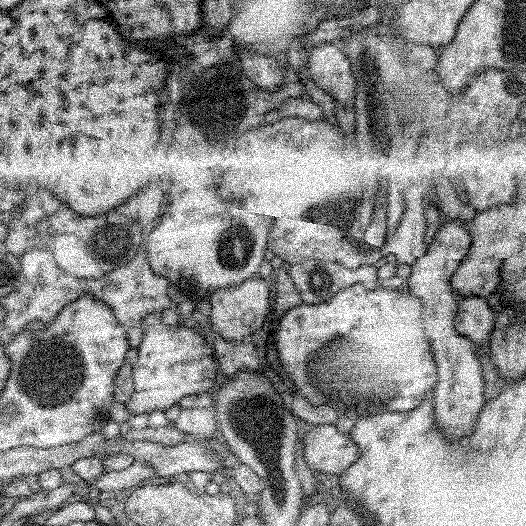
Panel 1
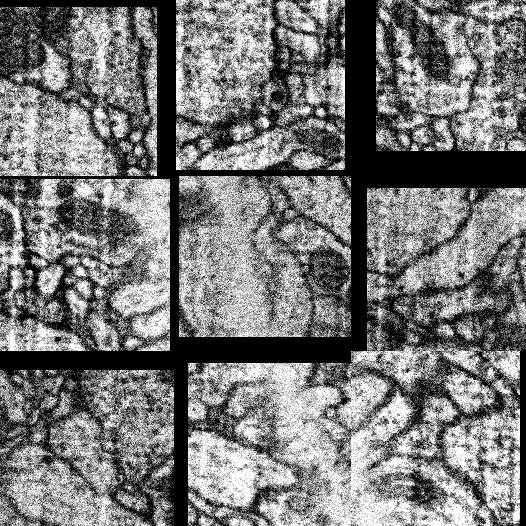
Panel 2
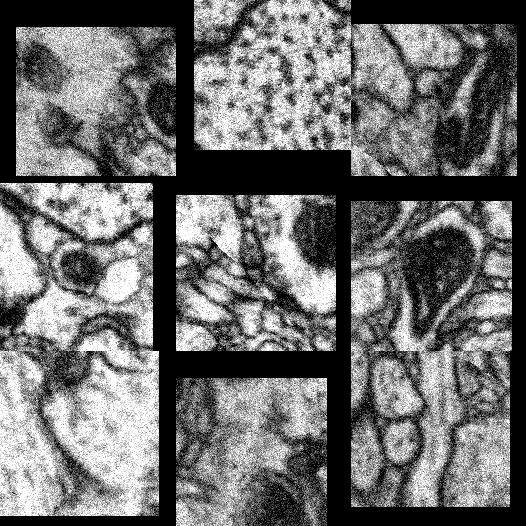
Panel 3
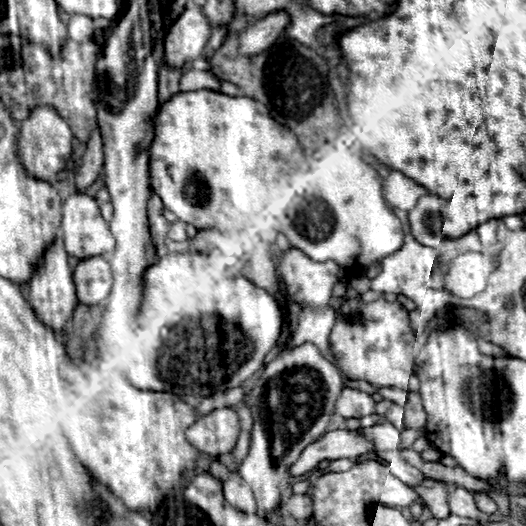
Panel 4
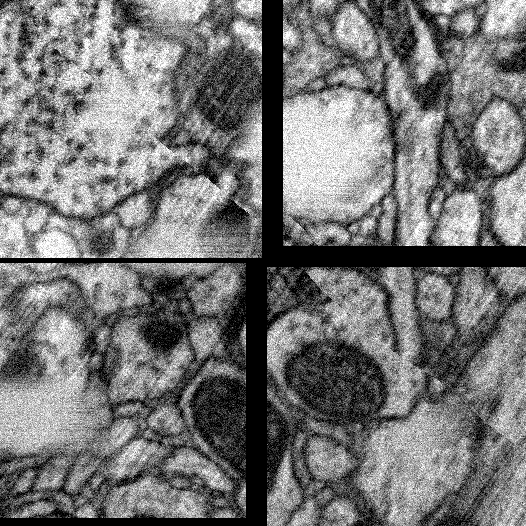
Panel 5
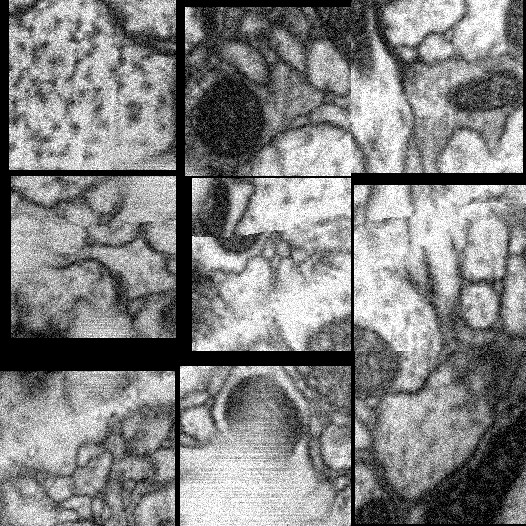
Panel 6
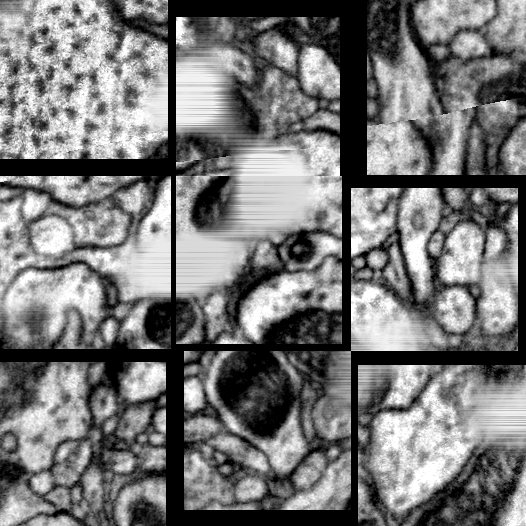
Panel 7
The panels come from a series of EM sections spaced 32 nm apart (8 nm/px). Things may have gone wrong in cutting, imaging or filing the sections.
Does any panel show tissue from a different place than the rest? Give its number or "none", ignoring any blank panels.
2

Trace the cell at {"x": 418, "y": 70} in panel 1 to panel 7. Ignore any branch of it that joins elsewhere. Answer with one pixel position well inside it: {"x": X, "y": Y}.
{"x": 468, "y": 44}

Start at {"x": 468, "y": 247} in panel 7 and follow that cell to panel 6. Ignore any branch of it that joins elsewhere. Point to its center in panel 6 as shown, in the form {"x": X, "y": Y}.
{"x": 483, "y": 260}

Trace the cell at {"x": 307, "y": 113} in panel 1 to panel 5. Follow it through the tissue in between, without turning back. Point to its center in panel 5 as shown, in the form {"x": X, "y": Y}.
{"x": 345, "y": 75}

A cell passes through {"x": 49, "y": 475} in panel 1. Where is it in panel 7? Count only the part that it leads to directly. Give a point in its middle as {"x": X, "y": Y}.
{"x": 42, "y": 483}

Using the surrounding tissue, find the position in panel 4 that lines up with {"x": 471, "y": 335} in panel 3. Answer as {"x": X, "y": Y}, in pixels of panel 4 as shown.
{"x": 325, "y": 473}

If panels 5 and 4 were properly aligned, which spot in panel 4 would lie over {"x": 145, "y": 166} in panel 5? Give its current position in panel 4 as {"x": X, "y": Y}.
{"x": 390, "y": 145}

